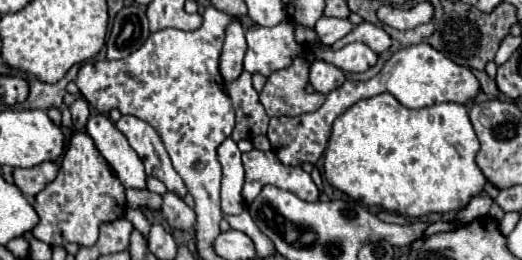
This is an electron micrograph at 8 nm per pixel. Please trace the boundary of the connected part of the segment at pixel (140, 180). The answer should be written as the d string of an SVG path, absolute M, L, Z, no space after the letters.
M91 116L87 122L87 132L93 138L101 156L117 172L117 178L125 188L145 188L147 174L143 162L137 152L129 146L127 138L109 120L109 116Z

